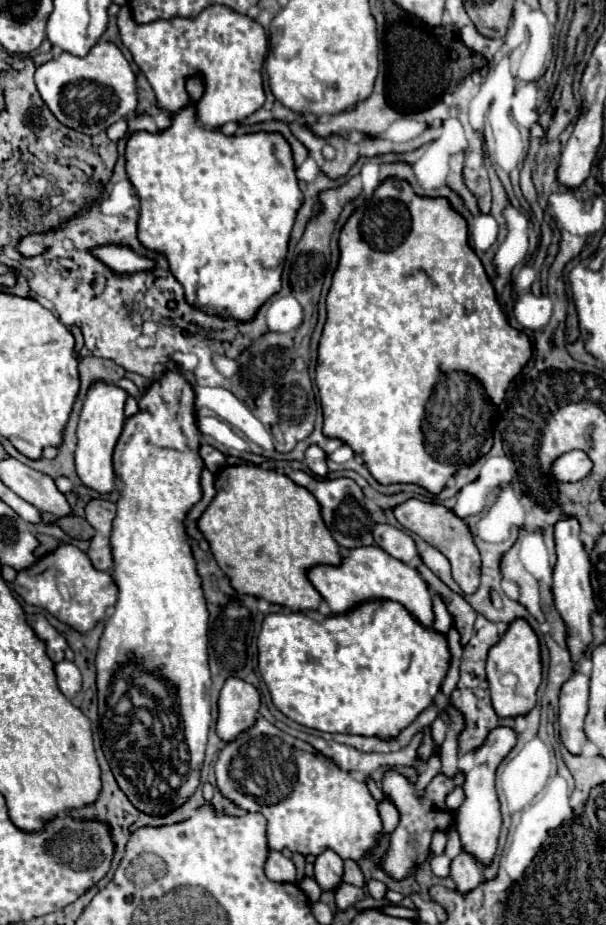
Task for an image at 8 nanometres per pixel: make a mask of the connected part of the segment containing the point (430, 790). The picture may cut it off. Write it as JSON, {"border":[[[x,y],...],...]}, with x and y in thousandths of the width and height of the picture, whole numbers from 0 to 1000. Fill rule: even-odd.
{"border":[[[637,836],[634,840],[634,855],[640,859],[640,864],[657,872],[660,877],[660,890],[650,896],[647,905],[644,905],[644,918],[637,922],[637,926],[630,929],[630,937],[637,939],[637,944],[650,950],[667,950],[690,933],[696,933],[710,920],[710,903],[716,896],[729,896],[736,898],[743,894],[743,890],[749,888],[749,877],[739,875],[733,870],[736,859],[752,851],[762,849],[766,840],[752,840],[752,842],[739,842],[733,838],[719,838],[710,849],[703,851],[703,859],[700,864],[690,864],[683,857],[683,849],[673,846],[670,840],[663,840],[660,836]]]}

